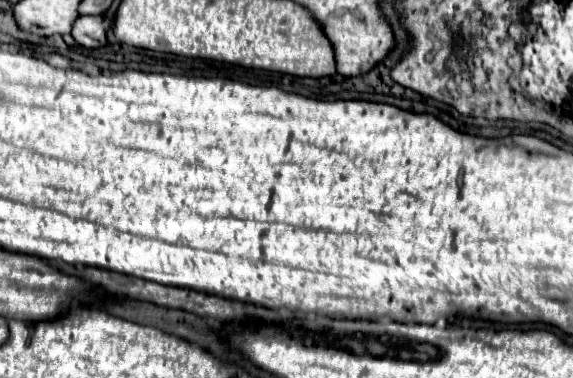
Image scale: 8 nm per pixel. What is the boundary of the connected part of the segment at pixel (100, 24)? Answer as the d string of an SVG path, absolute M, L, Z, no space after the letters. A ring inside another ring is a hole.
M80 16L72 30L72 36L78 44L86 48L100 48L106 46L106 26L104 16Z

